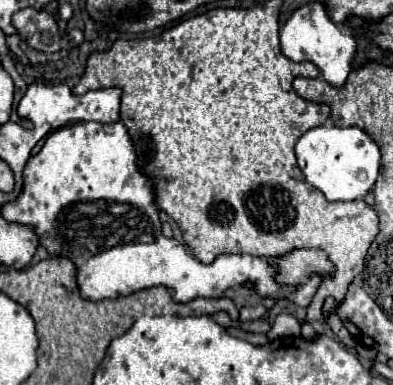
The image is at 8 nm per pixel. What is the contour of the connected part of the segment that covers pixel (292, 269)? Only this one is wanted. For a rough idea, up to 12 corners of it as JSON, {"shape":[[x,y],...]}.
{"shape":[[294,250],[276,260],[280,282],[292,286],[310,274],[335,270],[322,250]]}

